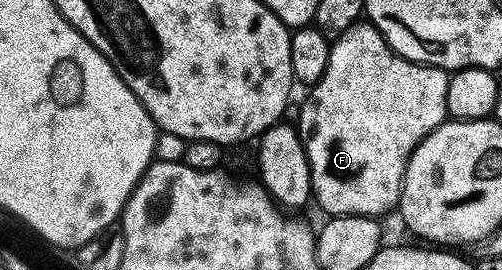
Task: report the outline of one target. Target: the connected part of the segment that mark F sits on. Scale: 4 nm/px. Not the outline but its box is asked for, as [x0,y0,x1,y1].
[305,24,451,219]

